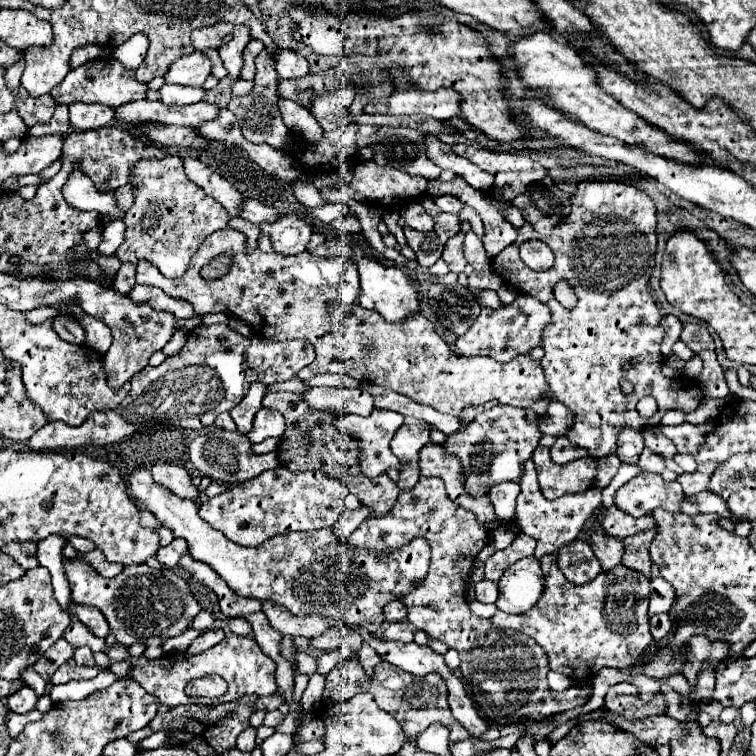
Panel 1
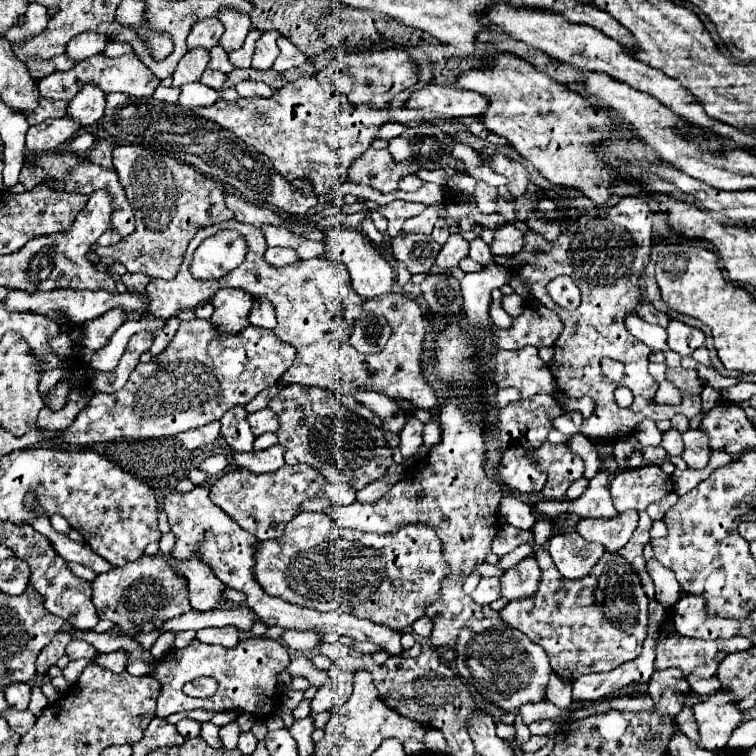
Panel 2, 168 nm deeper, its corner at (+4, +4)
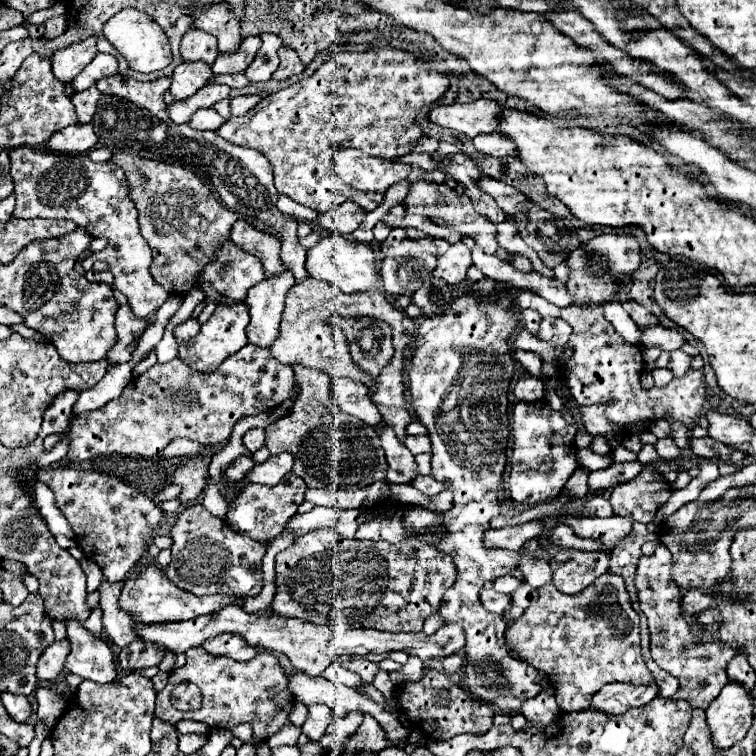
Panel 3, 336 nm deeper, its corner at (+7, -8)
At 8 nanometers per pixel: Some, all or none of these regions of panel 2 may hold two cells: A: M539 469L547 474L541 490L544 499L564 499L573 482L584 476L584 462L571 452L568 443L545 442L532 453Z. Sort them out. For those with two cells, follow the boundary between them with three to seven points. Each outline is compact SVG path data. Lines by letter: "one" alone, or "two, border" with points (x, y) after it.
A: one

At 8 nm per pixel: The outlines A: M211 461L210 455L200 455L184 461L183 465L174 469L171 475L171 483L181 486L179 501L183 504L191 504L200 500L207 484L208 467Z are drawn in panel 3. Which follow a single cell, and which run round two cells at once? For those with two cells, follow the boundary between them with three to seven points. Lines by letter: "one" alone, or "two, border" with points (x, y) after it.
A: one

